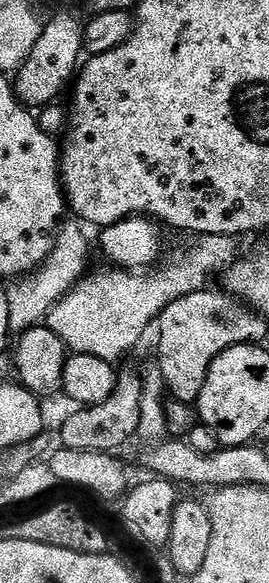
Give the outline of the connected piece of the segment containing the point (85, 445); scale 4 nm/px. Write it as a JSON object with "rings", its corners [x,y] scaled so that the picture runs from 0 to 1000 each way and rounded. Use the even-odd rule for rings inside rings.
{"rings":[[[450,635],[431,645],[431,666],[379,695],[349,695],[283,707],[227,729],[216,753],[257,774],[379,774],[390,777],[442,775],[442,767],[487,746],[520,738],[520,703],[528,702],[528,648],[491,636]]]}

